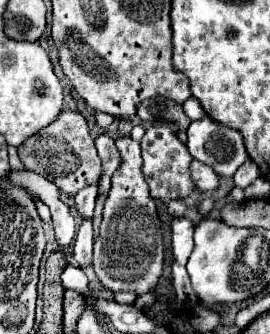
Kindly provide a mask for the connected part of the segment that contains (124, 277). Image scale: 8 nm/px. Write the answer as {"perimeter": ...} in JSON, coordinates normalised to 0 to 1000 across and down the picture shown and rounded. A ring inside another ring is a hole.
{"perimeter":[[[441,410],[426,416],[426,434],[448,458],[448,494],[419,518],[411,572],[389,602],[381,668],[367,710],[352,716],[344,805],[396,871],[478,871],[522,889],[530,877],[567,871],[604,823],[604,704],[574,602],[552,590],[552,566],[530,536],[515,428],[485,410]]]}

